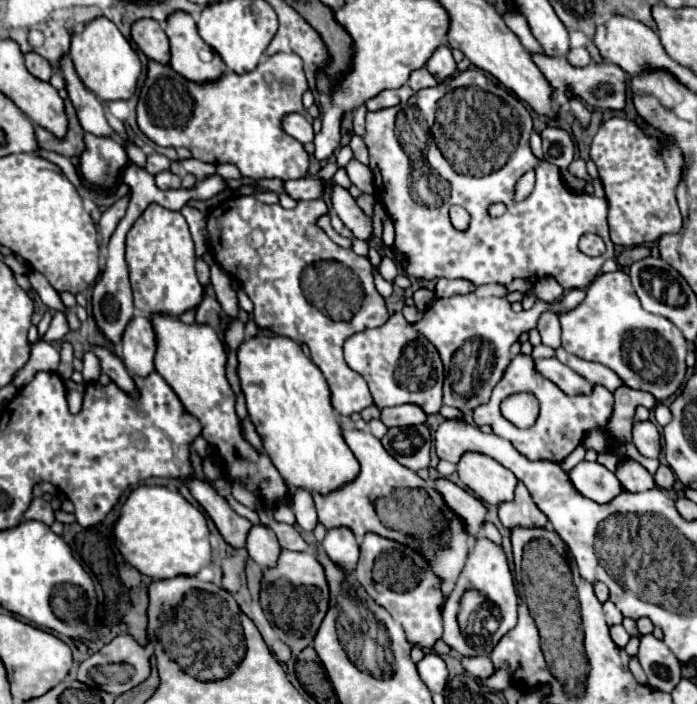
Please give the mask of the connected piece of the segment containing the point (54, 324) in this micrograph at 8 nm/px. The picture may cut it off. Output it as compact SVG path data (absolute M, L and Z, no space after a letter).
M54 312L54 318L50 322L50 328L46 330L46 334L42 336L42 340L46 342L56 342L56 340L62 340L66 334L68 334L68 322L66 322L66 316L62 312Z

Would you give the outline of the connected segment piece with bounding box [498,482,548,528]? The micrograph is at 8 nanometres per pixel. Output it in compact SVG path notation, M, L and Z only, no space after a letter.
M518 482L516 492L514 492L514 500L512 502L502 502L498 506L498 518L506 528L516 528L516 526L546 526L548 518L544 516L544 512L534 504L534 500L530 498L526 486L522 482Z

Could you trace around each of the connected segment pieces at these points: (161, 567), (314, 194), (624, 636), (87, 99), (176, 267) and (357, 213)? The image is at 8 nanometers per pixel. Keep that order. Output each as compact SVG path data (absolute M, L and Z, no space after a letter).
M140 486L134 492L130 492L130 496L126 498L120 510L120 518L114 526L114 536L120 542L120 552L124 560L132 564L136 570L140 570L144 576L150 576L154 580L174 578L180 574L196 576L204 566L212 562L210 558L212 550L208 542L210 530L204 514L198 508L194 508L190 502L186 502L186 498L180 492L172 492L162 486Z
M304 176L304 178L298 178L298 180L288 180L284 186L286 186L286 192L294 200L316 200L324 194L324 180L312 178L312 176Z
M622 624L610 626L610 636L612 636L612 640L616 642L616 646L620 646L620 648L624 648L624 646L628 644L628 640L630 640L630 636L628 636L628 632L624 630Z
M66 82L68 98L72 100L78 120L86 132L92 132L96 136L112 136L114 130L108 126L108 120L104 116L102 102L82 84L82 82Z
M150 204L128 232L126 262L130 266L130 284L138 314L148 316L164 312L170 316L180 316L202 302L204 290L194 272L194 242L180 212L166 210L160 204Z
M334 184L332 192L332 210L340 216L340 220L352 230L354 238L358 240L370 240L374 236L372 218L368 218L356 204L356 200L350 196L348 190Z

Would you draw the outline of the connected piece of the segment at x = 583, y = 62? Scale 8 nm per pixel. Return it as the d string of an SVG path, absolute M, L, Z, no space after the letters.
M570 48L566 60L568 60L572 66L578 66L578 68L584 68L584 66L588 66L588 64L592 62L592 58L590 58L590 54L588 54L586 48Z

